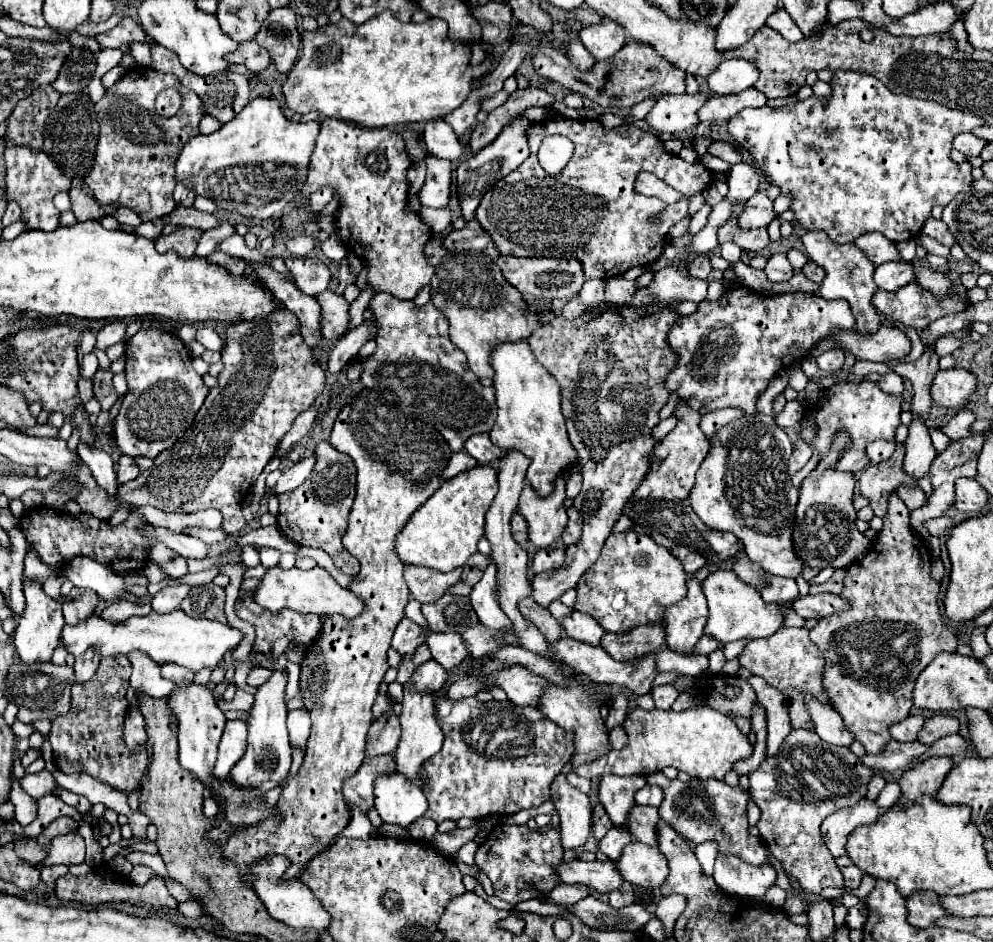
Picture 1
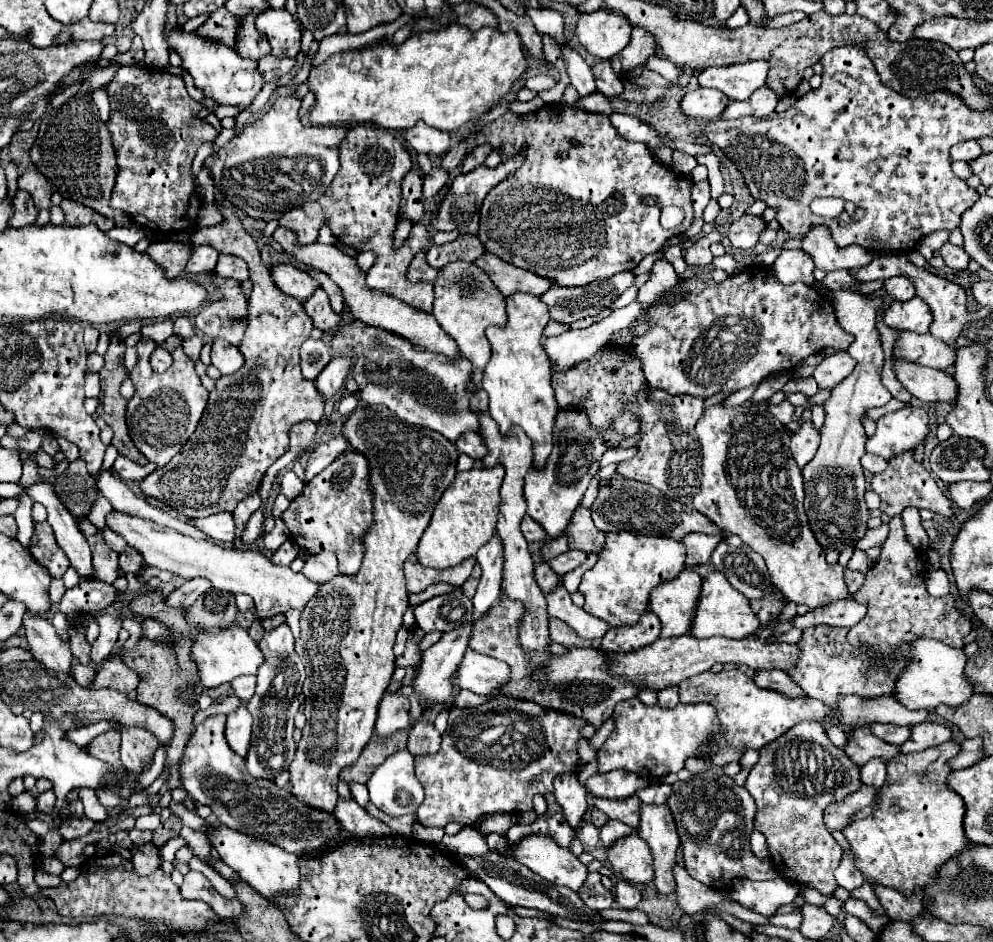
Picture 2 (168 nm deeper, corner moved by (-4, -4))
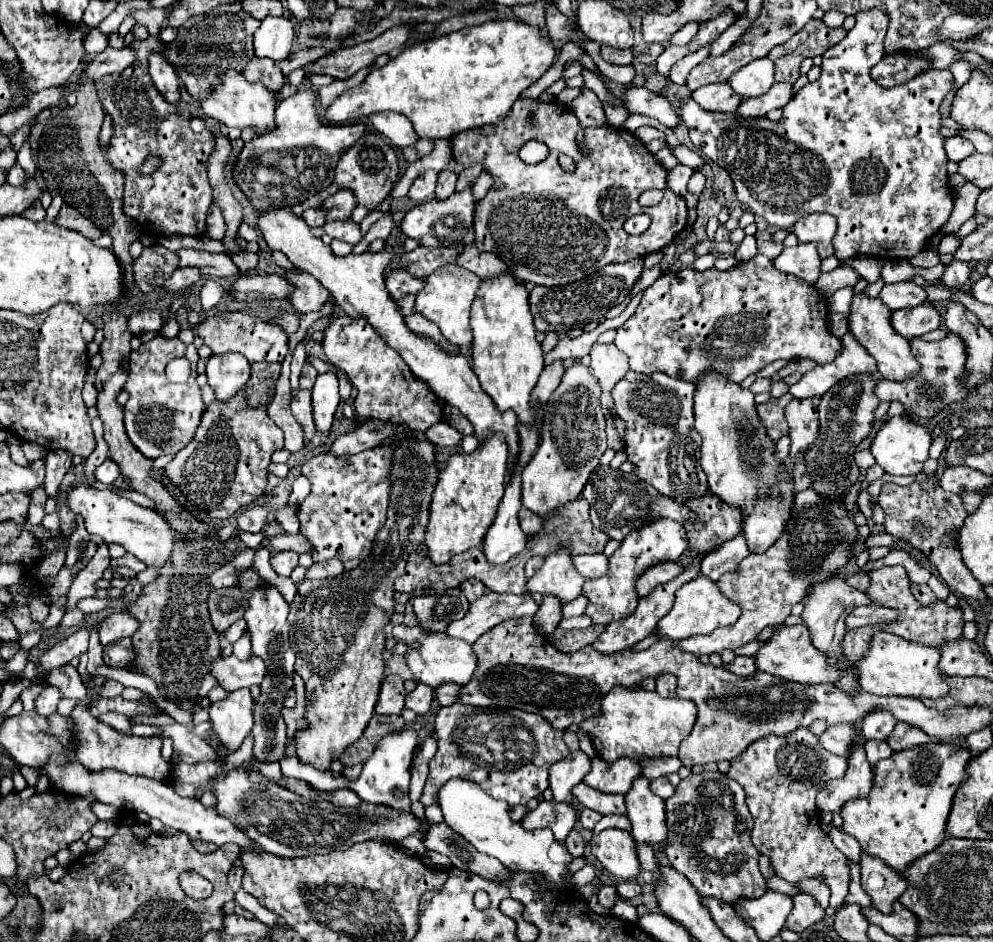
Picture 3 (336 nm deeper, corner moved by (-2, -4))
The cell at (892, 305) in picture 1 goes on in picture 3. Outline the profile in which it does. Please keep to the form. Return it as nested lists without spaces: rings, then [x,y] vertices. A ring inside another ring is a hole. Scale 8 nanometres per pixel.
[[[922,303],[912,307],[910,311],[894,311],[892,313],[892,327],[906,339],[920,337],[928,331],[940,327],[940,313],[934,305]]]

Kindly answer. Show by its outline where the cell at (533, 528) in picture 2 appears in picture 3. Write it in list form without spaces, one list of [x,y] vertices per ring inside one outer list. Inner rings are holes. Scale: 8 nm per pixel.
[[[522,507],[520,513],[518,513],[518,517],[520,517],[520,527],[522,527],[522,531],[524,531],[528,537],[536,535],[536,533],[542,529],[542,523],[544,523],[542,517],[536,515],[536,513],[532,513],[530,509]]]

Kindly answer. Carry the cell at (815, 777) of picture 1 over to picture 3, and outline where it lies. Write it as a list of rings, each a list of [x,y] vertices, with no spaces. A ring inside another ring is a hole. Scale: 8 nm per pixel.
[[[802,729],[792,731],[790,735],[784,737],[766,737],[758,739],[756,743],[750,743],[750,747],[742,751],[742,755],[732,759],[730,771],[726,773],[730,779],[738,781],[746,791],[746,803],[754,817],[752,843],[762,855],[770,857],[776,875],[792,883],[804,877],[822,875],[832,891],[830,906],[834,908],[840,908],[845,902],[849,891],[850,872],[846,857],[834,847],[832,839],[820,831],[820,817],[814,801],[820,787],[826,787],[828,779],[844,775],[844,771],[846,771],[846,757],[822,751],[822,747],[818,747],[818,737],[812,735],[808,729]]]

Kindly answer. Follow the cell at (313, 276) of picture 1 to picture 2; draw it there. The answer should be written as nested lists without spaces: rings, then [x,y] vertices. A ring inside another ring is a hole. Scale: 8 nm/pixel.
[[[284,263],[272,267],[272,279],[280,291],[292,295],[294,299],[300,299],[302,303],[320,287],[320,283],[310,277],[310,273]]]

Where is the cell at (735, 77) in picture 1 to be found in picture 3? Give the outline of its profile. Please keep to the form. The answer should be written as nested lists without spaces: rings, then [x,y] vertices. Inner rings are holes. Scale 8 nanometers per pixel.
[[[764,57],[750,61],[728,81],[742,97],[760,97],[774,85],[774,63]]]

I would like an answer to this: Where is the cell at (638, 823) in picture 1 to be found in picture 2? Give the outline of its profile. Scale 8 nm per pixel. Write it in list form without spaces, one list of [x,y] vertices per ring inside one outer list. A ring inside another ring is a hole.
[[[632,795],[630,799],[622,799],[622,801],[610,801],[610,799],[594,799],[596,809],[600,809],[602,813],[606,813],[610,819],[618,819],[634,829],[638,829],[640,825],[640,799],[636,795]]]

